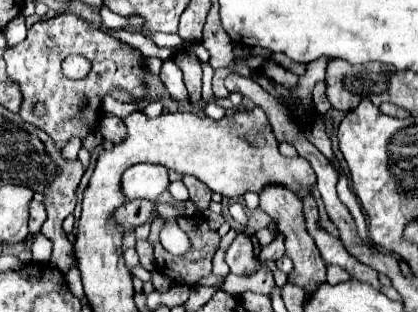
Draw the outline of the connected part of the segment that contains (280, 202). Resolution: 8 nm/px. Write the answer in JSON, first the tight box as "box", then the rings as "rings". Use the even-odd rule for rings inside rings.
{"box":[259,184,325,290],"rings":[[[269,184],[265,188],[259,190],[259,208],[263,212],[267,212],[277,224],[279,230],[285,234],[285,248],[287,248],[287,256],[293,262],[293,270],[289,272],[289,282],[305,288],[305,290],[313,290],[319,282],[325,280],[325,262],[313,242],[313,238],[307,234],[305,230],[305,220],[303,220],[303,212],[301,212],[301,202],[299,198],[283,184]]]}

